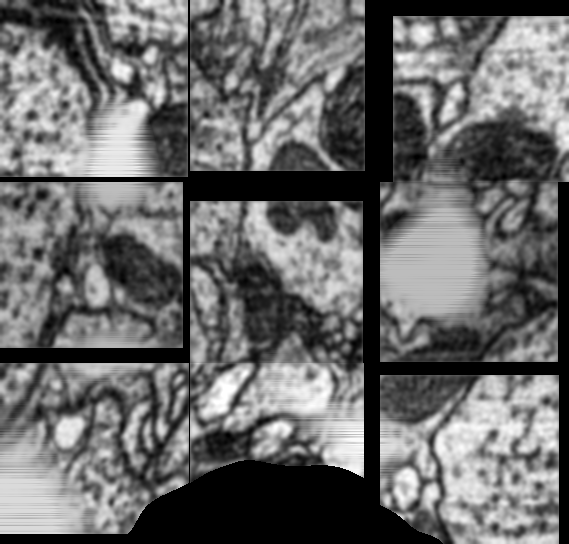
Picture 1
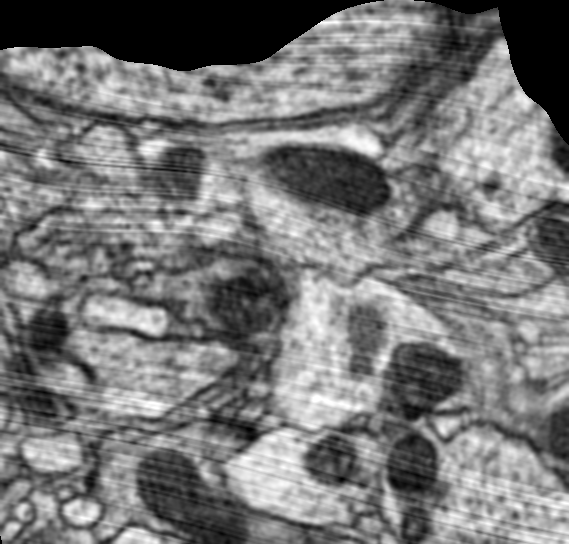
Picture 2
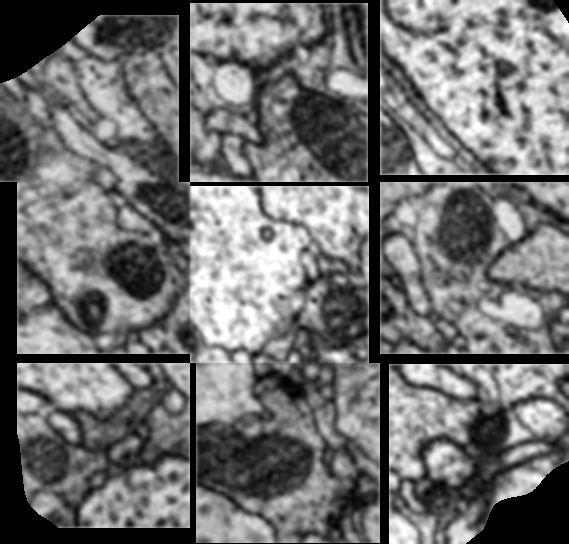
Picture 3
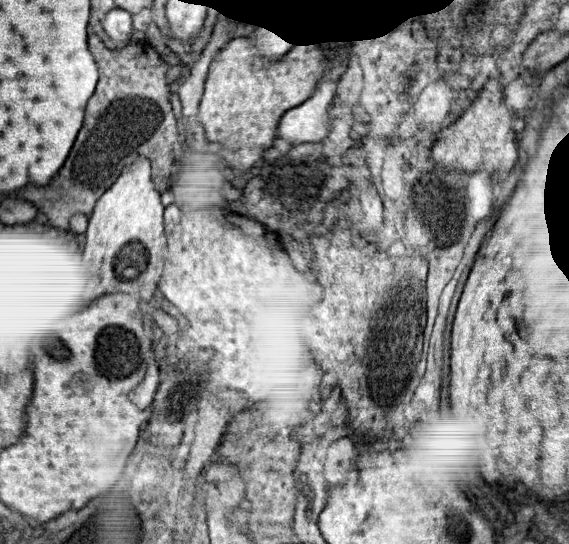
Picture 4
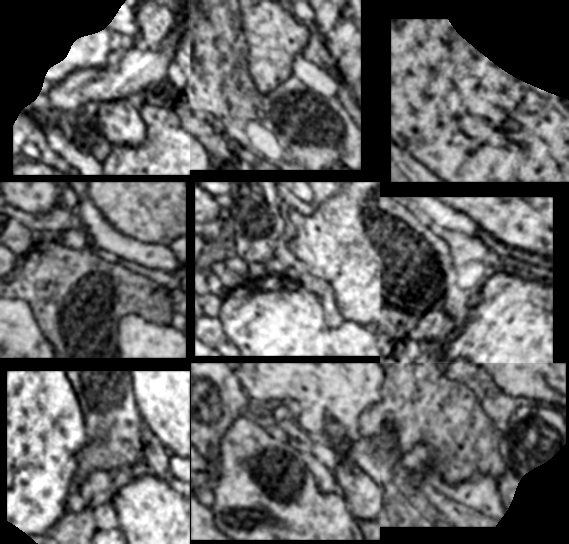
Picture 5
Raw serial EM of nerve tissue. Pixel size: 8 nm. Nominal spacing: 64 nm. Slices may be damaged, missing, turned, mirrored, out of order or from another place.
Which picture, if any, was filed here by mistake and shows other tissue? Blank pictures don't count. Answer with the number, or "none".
none

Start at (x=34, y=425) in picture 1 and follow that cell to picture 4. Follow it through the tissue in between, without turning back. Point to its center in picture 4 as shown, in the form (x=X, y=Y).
(x=549, y=49)

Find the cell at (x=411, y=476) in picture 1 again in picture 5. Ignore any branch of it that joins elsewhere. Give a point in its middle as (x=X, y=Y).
(x=0, y=261)

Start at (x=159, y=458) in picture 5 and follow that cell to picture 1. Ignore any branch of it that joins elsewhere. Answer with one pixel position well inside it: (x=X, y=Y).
(x=512, y=220)

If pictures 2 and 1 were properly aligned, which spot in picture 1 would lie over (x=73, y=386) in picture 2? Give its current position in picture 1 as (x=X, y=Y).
(x=274, y=436)

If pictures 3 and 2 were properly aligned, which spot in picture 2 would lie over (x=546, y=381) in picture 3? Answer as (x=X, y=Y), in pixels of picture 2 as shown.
(x=43, y=245)

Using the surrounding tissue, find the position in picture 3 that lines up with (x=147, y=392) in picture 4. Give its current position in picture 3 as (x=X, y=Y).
(x=137, y=219)

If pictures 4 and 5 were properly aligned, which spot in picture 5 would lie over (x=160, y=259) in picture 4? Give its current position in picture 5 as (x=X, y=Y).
(x=225, y=374)

